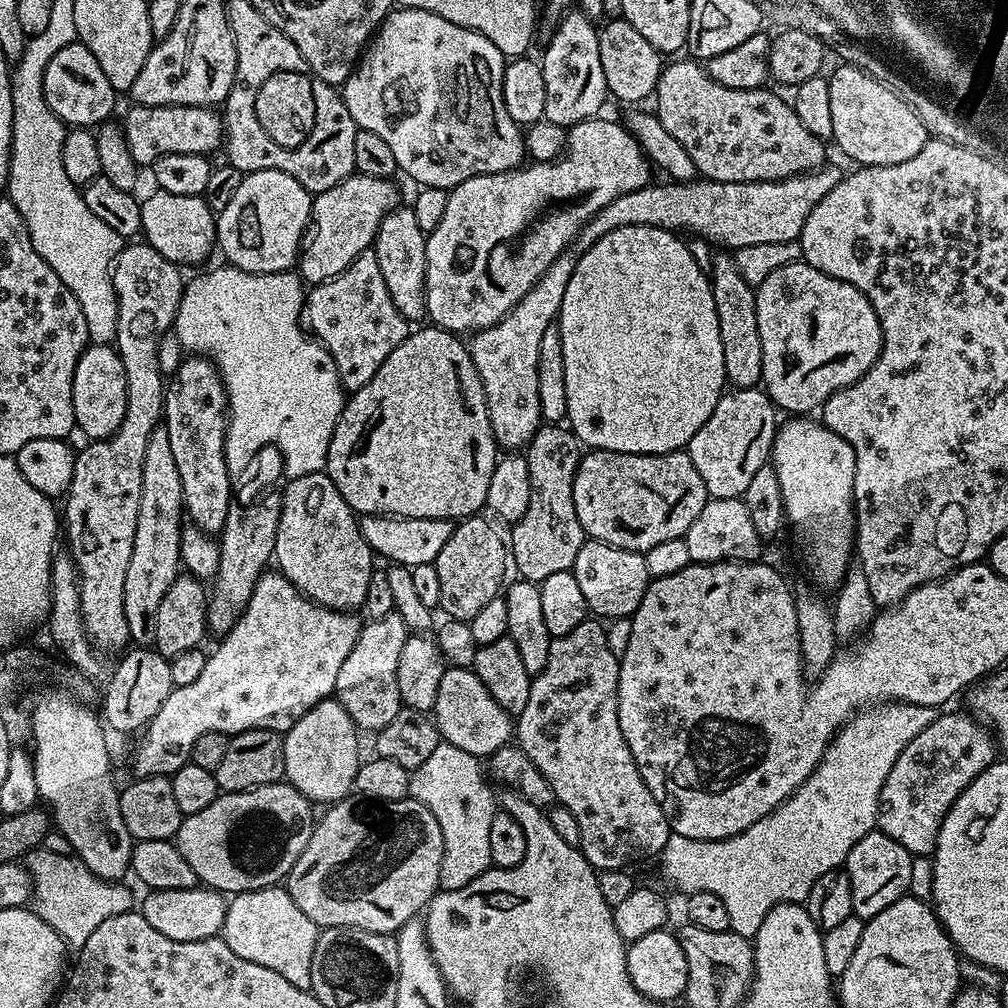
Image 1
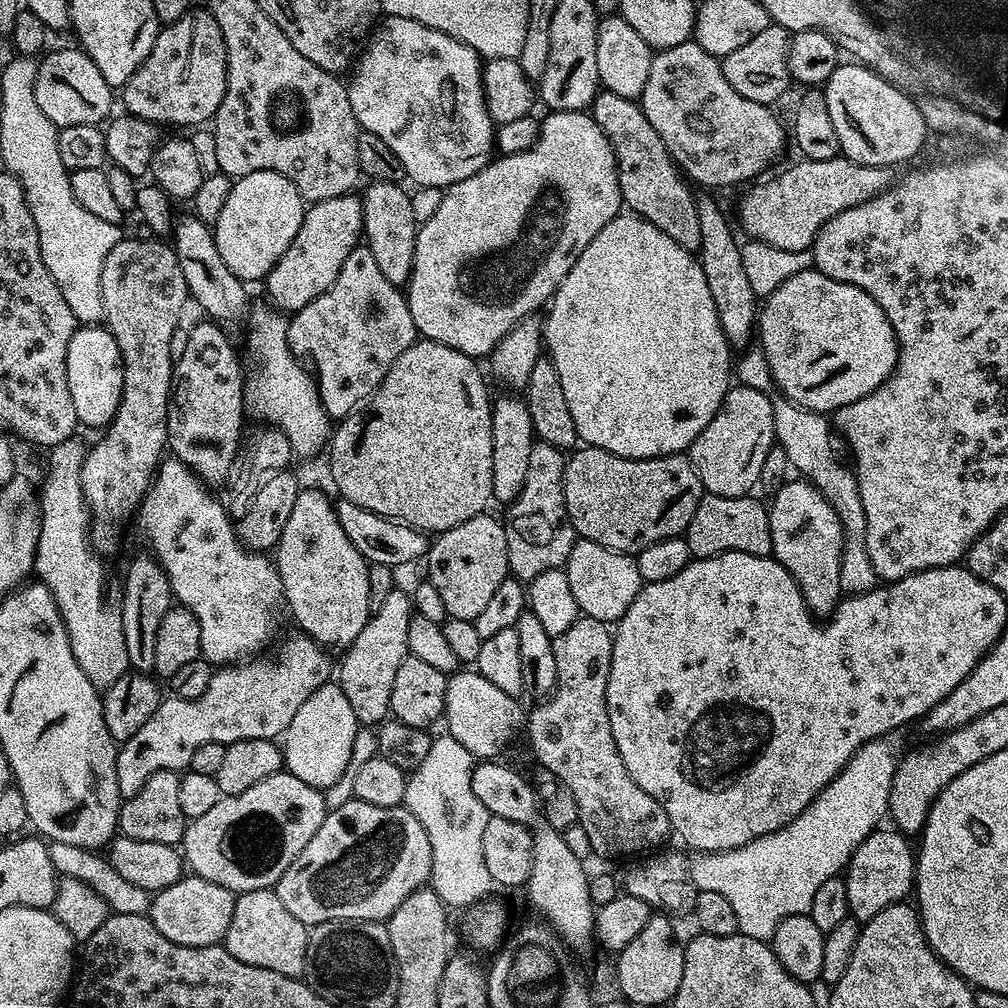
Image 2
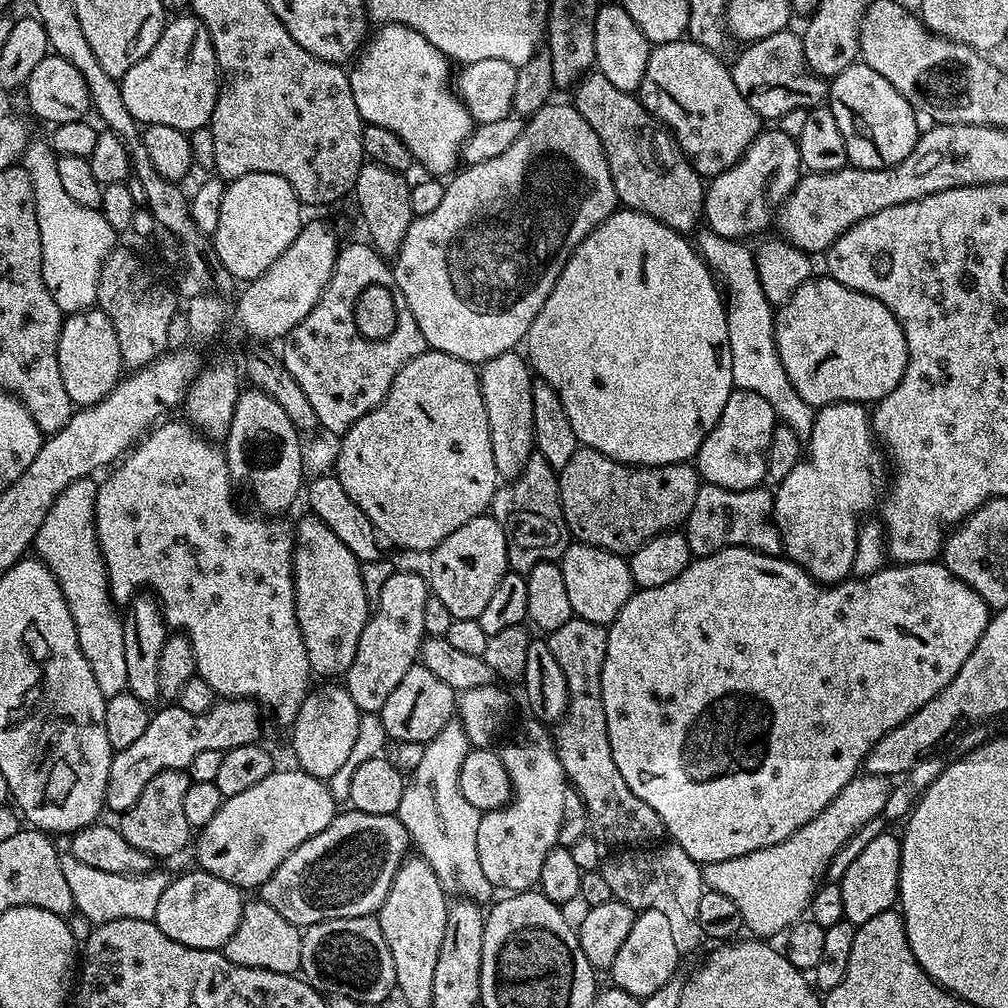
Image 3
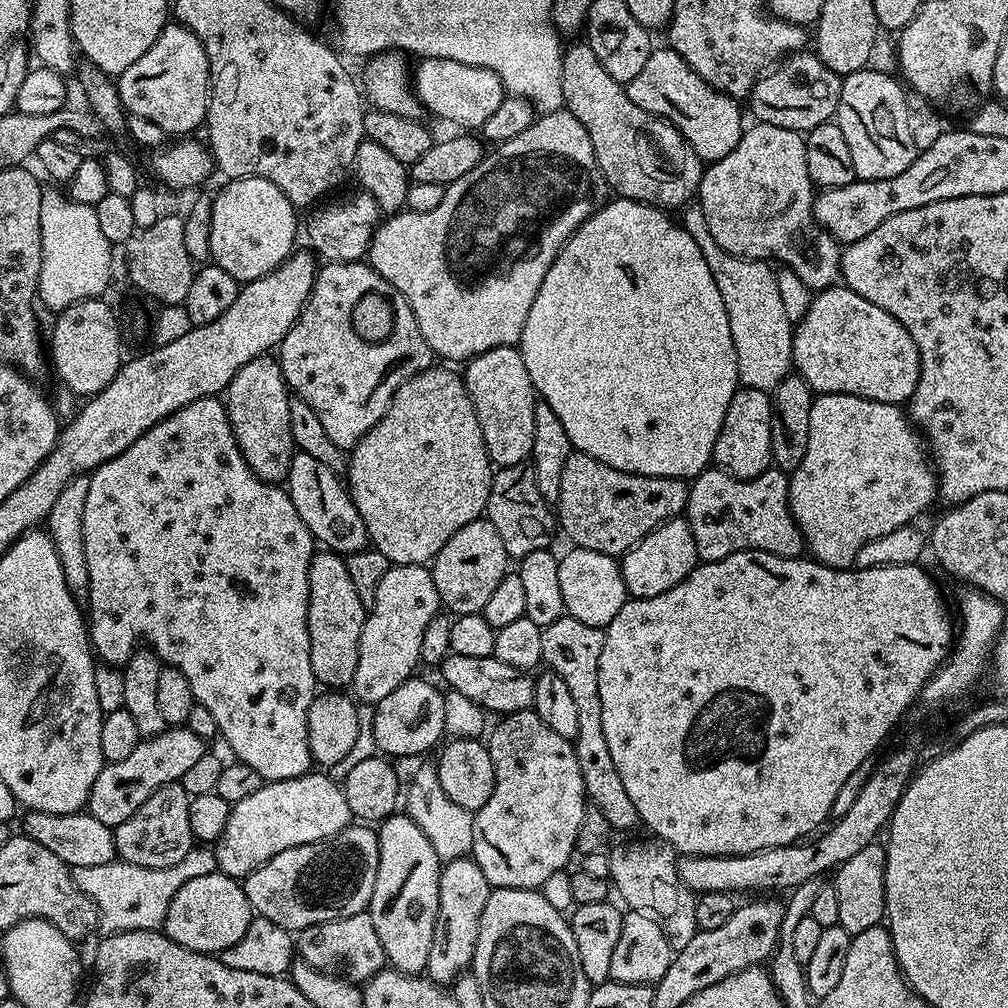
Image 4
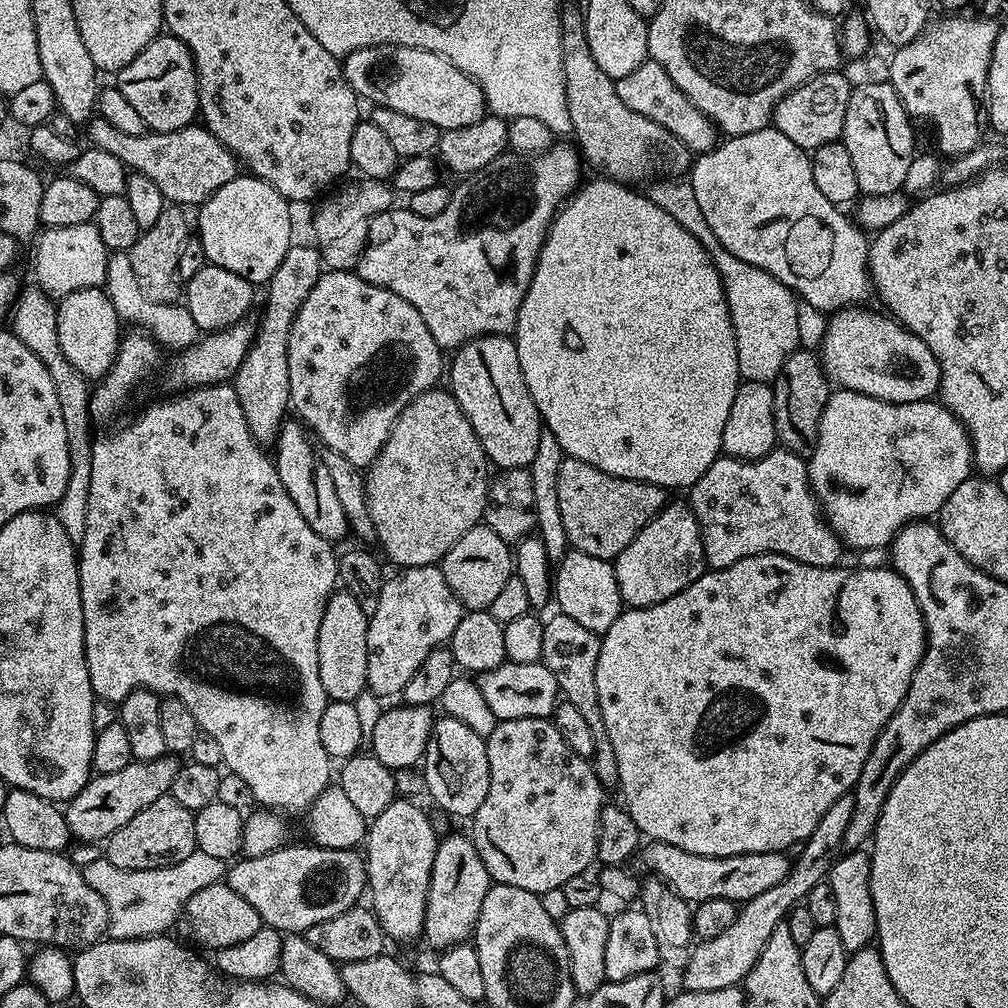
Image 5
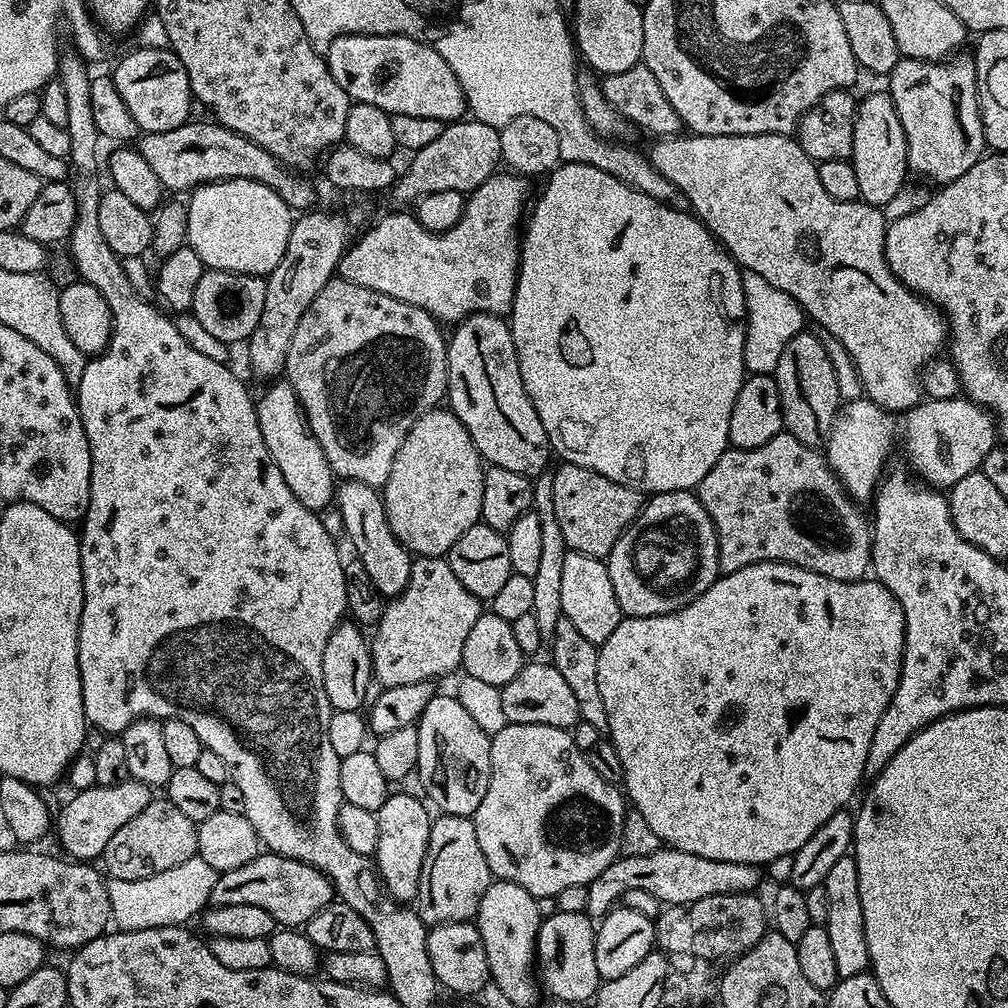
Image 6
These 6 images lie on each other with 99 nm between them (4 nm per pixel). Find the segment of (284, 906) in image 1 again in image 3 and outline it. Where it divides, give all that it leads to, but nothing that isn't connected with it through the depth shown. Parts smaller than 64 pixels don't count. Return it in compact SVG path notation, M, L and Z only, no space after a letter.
M259 898L249 899L242 910L242 922L238 922L238 930L226 942L222 949L224 957L238 966L261 968L287 976L299 973L302 958L302 932L297 925L286 922L274 906L266 906Z

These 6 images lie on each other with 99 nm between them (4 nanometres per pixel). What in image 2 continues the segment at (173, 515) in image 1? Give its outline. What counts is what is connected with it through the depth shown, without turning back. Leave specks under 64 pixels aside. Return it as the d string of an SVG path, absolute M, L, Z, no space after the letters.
M143 555L129 562L128 573L122 581L121 622L129 655L129 669L148 674L154 669L154 642L158 639L158 626L162 626L162 618L166 618L173 608L174 597L170 582L156 557Z

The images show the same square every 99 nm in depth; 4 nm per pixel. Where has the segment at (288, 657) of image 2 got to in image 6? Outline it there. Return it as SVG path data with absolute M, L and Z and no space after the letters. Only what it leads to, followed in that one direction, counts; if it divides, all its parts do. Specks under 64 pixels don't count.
M131 778L123 780L118 786L101 788L93 786L82 788L75 793L76 797L65 806L54 820L54 834L60 844L69 852L67 855L76 862L96 862L103 857L110 838L114 833L126 826L130 818L135 818L154 798L153 789L147 784Z

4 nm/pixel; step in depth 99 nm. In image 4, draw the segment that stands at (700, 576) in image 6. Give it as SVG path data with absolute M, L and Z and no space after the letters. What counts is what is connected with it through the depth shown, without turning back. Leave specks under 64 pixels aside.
M677 518L658 525L650 534L643 536L630 551L624 553L620 569L629 597L641 600L666 594L666 590L678 586L688 577L696 569L697 563L694 534L687 519Z

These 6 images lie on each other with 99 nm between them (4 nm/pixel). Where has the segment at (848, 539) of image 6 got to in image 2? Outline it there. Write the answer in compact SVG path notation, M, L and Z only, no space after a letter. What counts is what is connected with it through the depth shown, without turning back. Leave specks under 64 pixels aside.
M705 494L698 502L698 510L694 510L694 518L690 518L686 533L688 548L693 557L720 556L723 552L772 556L768 509L754 497L752 494L734 498Z

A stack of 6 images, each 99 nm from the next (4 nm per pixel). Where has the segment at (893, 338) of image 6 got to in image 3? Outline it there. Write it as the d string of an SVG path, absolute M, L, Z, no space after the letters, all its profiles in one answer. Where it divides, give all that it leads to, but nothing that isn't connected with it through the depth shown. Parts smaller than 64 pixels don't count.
M761 131L742 158L730 170L711 177L704 190L703 219L707 227L727 240L743 241L774 224L778 202L789 196L800 182L802 165L795 139L784 132Z

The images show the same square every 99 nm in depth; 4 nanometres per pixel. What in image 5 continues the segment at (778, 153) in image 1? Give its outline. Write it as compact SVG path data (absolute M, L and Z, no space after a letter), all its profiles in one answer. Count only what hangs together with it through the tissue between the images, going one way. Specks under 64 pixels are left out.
M651 58L645 60L642 66L638 66L638 70L630 70L630 74L617 80L616 89L618 98L622 98L622 102L626 102L630 110L634 110L634 114L642 114L642 118L650 118L658 122L658 126L670 130L674 138L678 138L687 146L689 153L709 152L716 147L718 129L712 119L702 114L702 110L698 110L698 106L694 106L694 102L690 102L690 98L686 98L686 94L682 94L678 86L674 86L670 74L666 74L666 70L658 66L658 62Z

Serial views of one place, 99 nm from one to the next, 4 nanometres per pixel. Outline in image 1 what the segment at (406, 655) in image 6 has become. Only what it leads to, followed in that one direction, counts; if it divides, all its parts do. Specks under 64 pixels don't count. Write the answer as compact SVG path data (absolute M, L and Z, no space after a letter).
M396 611L386 614L377 620L368 620L358 634L358 642L354 642L354 650L342 662L342 670L338 670L335 699L350 714L357 729L376 734L401 710L398 694L398 657L402 655L402 646L406 646L409 636L408 627Z

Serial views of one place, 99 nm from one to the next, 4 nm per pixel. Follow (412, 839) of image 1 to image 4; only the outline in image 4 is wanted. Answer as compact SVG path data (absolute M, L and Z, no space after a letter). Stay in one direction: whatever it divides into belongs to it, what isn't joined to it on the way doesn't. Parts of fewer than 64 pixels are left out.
M356 822L328 840L294 846L290 850L282 850L282 854L274 854L270 862L243 877L242 883L256 916L265 916L270 922L278 922L278 926L296 934L301 928L309 928L318 922L330 922L334 918L346 918L350 914L365 911L374 894L379 861L380 838L377 829Z

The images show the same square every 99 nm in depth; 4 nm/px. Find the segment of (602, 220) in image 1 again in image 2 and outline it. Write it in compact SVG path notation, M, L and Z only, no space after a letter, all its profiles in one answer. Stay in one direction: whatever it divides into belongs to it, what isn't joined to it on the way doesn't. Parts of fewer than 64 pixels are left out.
M843 154L825 160L800 158L797 161L797 164L790 165L781 176L776 176L773 180L766 181L765 184L753 183L747 189L749 192L740 200L740 224L744 227L745 237L761 240L770 246L778 246L778 250L807 252L811 249L812 243L816 241L818 230L822 230L822 226L826 226L830 218L842 214L842 210L850 210L850 206L858 206L882 194L894 183L892 168L862 166L858 162L846 159Z

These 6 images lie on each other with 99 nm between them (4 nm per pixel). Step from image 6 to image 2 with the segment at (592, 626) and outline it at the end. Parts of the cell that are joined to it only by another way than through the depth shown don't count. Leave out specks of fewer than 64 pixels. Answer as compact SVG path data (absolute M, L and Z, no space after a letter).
M577 539L563 569L570 578L570 591L581 613L590 618L598 618L606 625L623 618L626 610L630 610L630 602L634 602L642 587L635 559L627 552L615 552L598 542Z

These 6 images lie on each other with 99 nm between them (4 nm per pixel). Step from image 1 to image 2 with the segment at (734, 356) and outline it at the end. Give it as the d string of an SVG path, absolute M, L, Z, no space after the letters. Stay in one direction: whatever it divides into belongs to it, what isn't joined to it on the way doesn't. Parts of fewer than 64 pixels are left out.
M716 200L710 204L697 204L698 219L702 226L702 242L698 259L702 266L702 274L706 274L710 295L714 297L714 306L718 310L718 322L722 322L722 330L726 334L729 345L733 349L740 350L749 343L747 340L751 336L753 339L757 331L758 297L754 294L754 290L750 290L746 269L742 266L741 241L732 237L732 228L720 208L721 205Z

